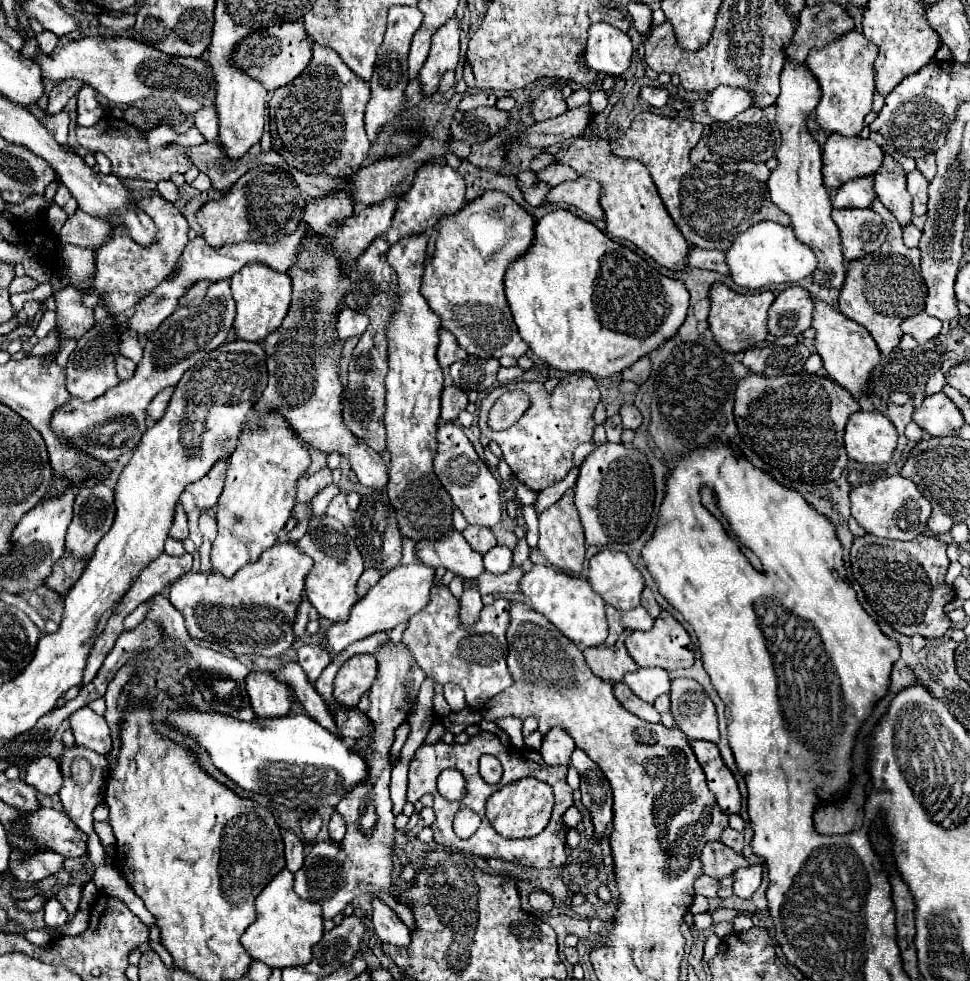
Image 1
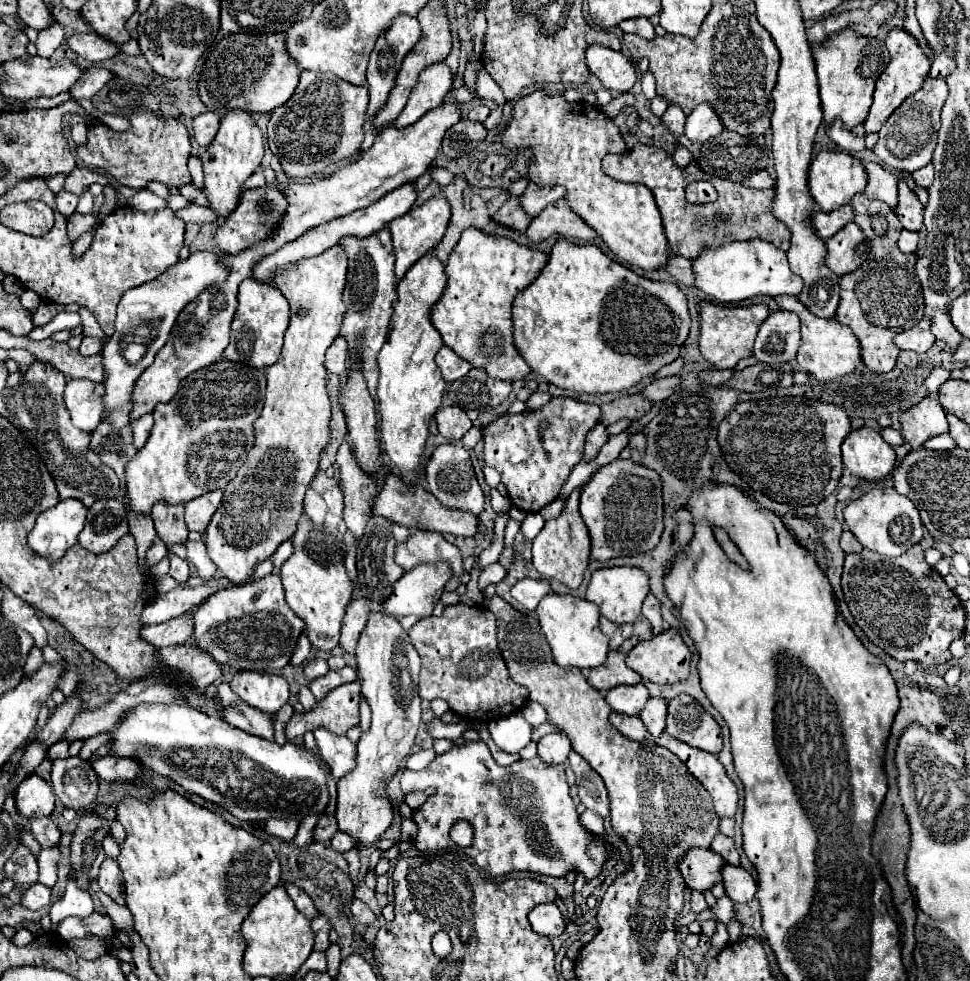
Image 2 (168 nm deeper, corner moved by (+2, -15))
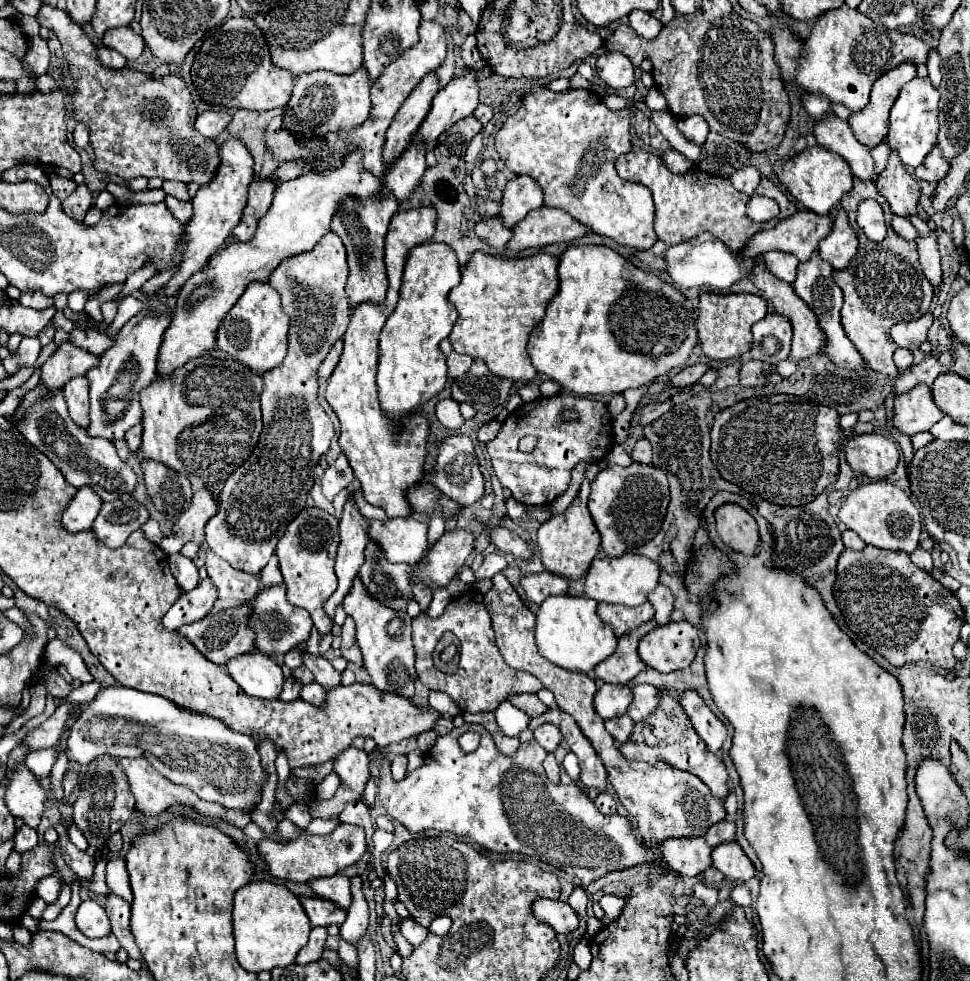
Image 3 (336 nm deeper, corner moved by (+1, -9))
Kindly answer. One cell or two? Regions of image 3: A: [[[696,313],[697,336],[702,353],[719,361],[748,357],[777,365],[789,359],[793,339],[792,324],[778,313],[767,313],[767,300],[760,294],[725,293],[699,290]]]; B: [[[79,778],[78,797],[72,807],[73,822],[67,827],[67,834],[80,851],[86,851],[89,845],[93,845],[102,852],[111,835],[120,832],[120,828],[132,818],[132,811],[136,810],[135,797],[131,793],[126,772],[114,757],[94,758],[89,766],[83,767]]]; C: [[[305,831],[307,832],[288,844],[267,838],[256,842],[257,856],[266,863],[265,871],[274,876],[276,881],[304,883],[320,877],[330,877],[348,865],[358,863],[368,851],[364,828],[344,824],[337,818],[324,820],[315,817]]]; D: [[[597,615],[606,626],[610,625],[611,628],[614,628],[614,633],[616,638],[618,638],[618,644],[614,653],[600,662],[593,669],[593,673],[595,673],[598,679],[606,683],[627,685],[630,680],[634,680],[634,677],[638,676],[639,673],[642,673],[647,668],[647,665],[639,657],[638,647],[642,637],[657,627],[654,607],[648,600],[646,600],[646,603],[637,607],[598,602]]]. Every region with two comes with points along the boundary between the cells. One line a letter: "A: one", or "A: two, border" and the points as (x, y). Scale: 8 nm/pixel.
A: two, border (767, 314), (750, 328), (752, 341), (747, 356)
B: two, border (73, 821), (82, 833), (89, 844)
C: two, border (340, 821), (326, 834), (306, 833)
D: two, border (654, 618), (632, 628), (618, 638)

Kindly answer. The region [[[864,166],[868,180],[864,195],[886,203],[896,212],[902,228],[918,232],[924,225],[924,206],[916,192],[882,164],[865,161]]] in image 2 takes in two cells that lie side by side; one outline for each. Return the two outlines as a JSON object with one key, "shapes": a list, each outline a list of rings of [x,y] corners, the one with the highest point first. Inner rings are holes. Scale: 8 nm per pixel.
{"shapes":[[[[864,162],[867,174],[867,187],[864,195],[868,199],[879,200],[889,206],[891,211],[896,212],[898,204],[898,179],[897,175],[888,171],[879,163]]],[[[905,180],[898,181],[898,204],[896,215],[902,228],[918,232],[924,225],[924,206],[916,192],[909,187]]]]}

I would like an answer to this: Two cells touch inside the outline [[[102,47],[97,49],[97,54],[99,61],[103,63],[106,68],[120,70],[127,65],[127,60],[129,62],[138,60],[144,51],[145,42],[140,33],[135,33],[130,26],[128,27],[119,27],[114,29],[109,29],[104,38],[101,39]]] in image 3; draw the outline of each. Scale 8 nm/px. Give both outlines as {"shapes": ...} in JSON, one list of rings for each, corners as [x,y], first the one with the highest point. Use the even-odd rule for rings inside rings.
{"shapes":[[[[130,26],[109,29],[101,39],[101,44],[118,51],[129,62],[138,60],[145,49],[143,37],[140,33],[135,33]]],[[[102,46],[97,49],[99,61],[103,63],[106,68],[120,70],[127,65],[126,57],[123,57],[118,51]]]]}

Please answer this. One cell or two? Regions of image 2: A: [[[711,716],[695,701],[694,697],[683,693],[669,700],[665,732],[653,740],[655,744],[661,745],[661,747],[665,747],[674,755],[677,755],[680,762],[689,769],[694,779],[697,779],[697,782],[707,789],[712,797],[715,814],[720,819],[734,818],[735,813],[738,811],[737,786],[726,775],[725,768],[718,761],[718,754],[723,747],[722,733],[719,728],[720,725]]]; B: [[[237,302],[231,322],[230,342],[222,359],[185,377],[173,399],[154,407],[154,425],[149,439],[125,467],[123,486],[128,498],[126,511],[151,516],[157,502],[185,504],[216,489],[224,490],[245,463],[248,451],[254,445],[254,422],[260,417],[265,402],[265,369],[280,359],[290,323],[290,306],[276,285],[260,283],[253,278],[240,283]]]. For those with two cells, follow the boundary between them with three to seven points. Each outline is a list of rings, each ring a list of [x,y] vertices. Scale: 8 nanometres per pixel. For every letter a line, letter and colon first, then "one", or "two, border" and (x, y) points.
A: two, border (665, 732), (691, 746), (717, 756)
B: two, border (223, 356), (233, 361), (244, 362), (247, 365), (264, 369)

